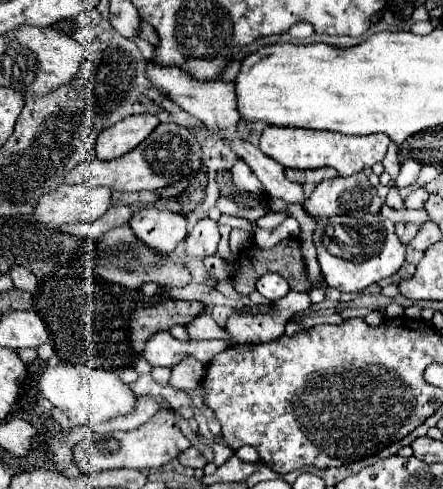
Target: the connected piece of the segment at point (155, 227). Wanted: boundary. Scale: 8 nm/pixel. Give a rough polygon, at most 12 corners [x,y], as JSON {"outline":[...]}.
{"outline":[[155,207],[129,225],[145,245],[171,253],[187,237],[183,215]]}

